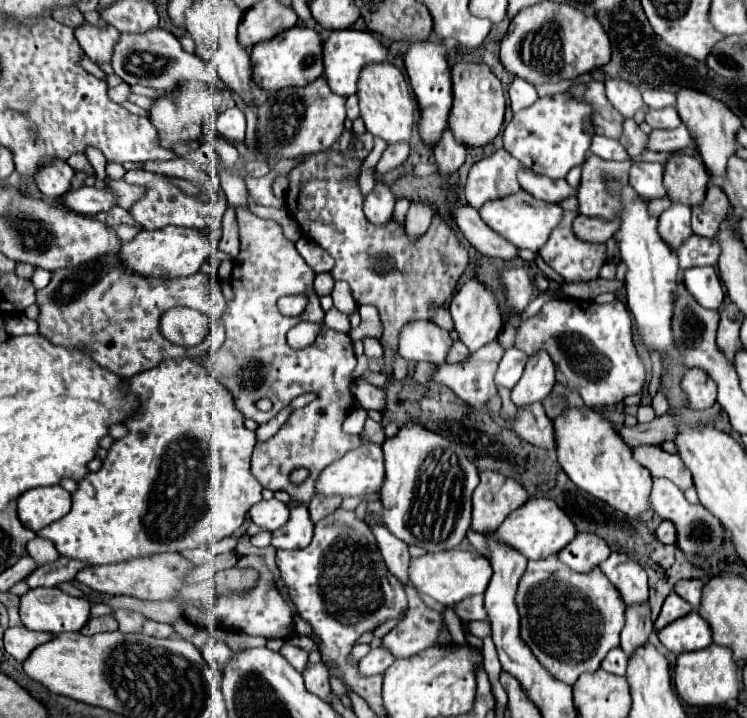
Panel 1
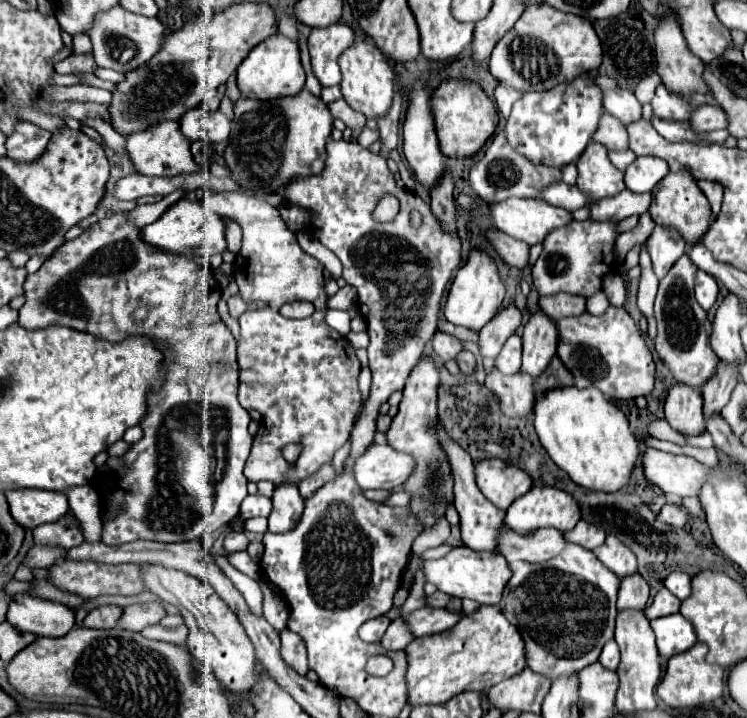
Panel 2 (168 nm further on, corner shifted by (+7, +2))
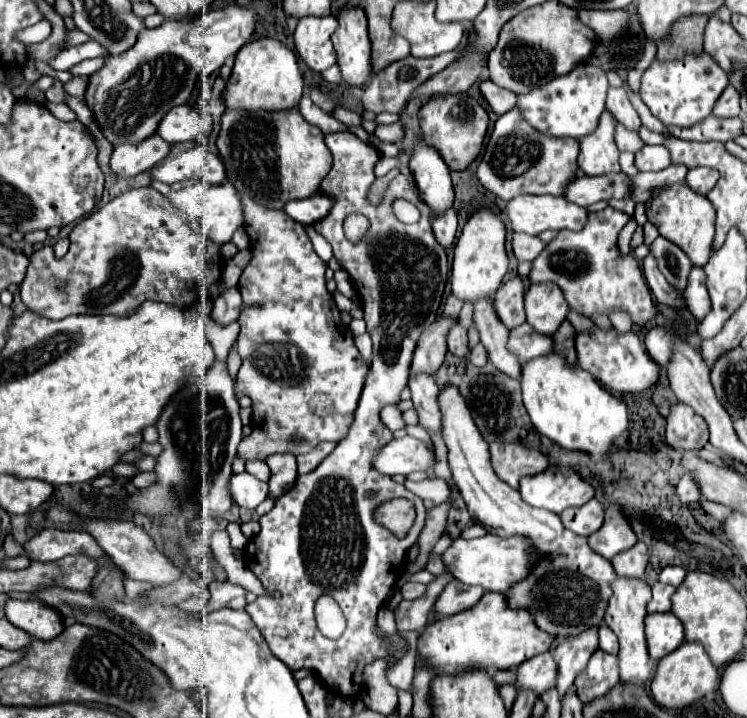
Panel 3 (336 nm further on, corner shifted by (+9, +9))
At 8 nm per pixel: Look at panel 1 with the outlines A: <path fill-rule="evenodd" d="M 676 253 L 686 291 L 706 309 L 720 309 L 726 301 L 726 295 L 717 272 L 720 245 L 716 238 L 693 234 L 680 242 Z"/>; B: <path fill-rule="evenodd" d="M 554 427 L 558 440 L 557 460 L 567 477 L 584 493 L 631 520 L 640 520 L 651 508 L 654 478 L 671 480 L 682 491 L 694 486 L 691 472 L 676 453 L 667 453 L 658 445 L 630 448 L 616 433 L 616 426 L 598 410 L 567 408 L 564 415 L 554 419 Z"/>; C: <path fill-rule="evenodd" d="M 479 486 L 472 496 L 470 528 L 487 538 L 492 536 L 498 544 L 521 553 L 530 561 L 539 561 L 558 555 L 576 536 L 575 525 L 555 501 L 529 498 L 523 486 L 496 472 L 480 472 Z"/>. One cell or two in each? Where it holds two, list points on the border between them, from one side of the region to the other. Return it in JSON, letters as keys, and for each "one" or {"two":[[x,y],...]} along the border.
{"A":{"two":[[716,266],[710,264],[693,265],[682,270]]},"B":{"two":[[631,448],[632,456],[654,477]]},"C":{"two":[[530,498],[515,508],[500,523],[492,535]]}}

